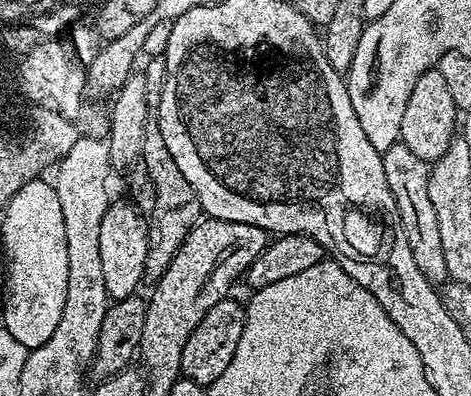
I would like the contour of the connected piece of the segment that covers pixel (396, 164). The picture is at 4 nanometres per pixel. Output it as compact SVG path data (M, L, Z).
M401 140L385 147L381 156L384 177L388 179L388 188L396 200L404 236L408 236L408 245L412 248L412 260L416 260L416 268L420 268L420 272L424 272L424 276L432 284L445 283L450 278L450 273L448 263L444 261L444 247L440 241L436 212L432 209L432 200L428 197L430 166L424 160L420 160L420 156L415 156L412 148L408 148Z

